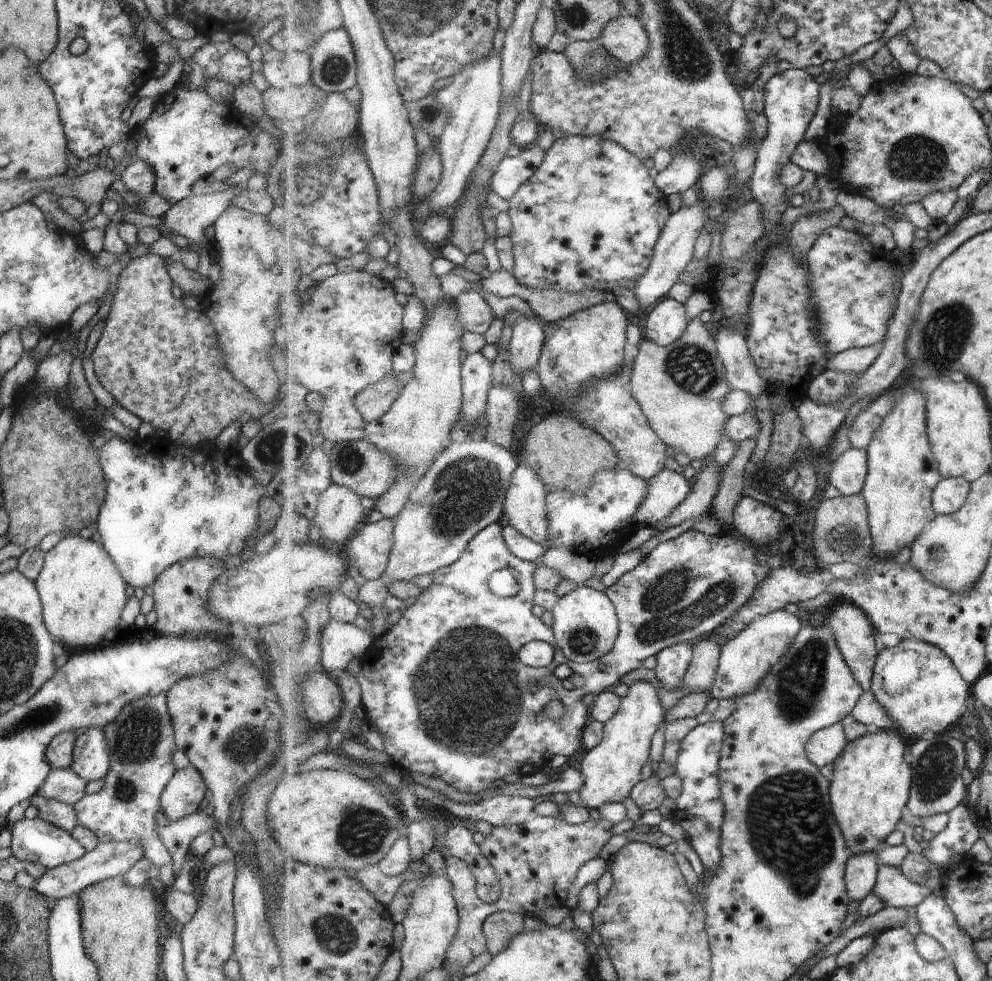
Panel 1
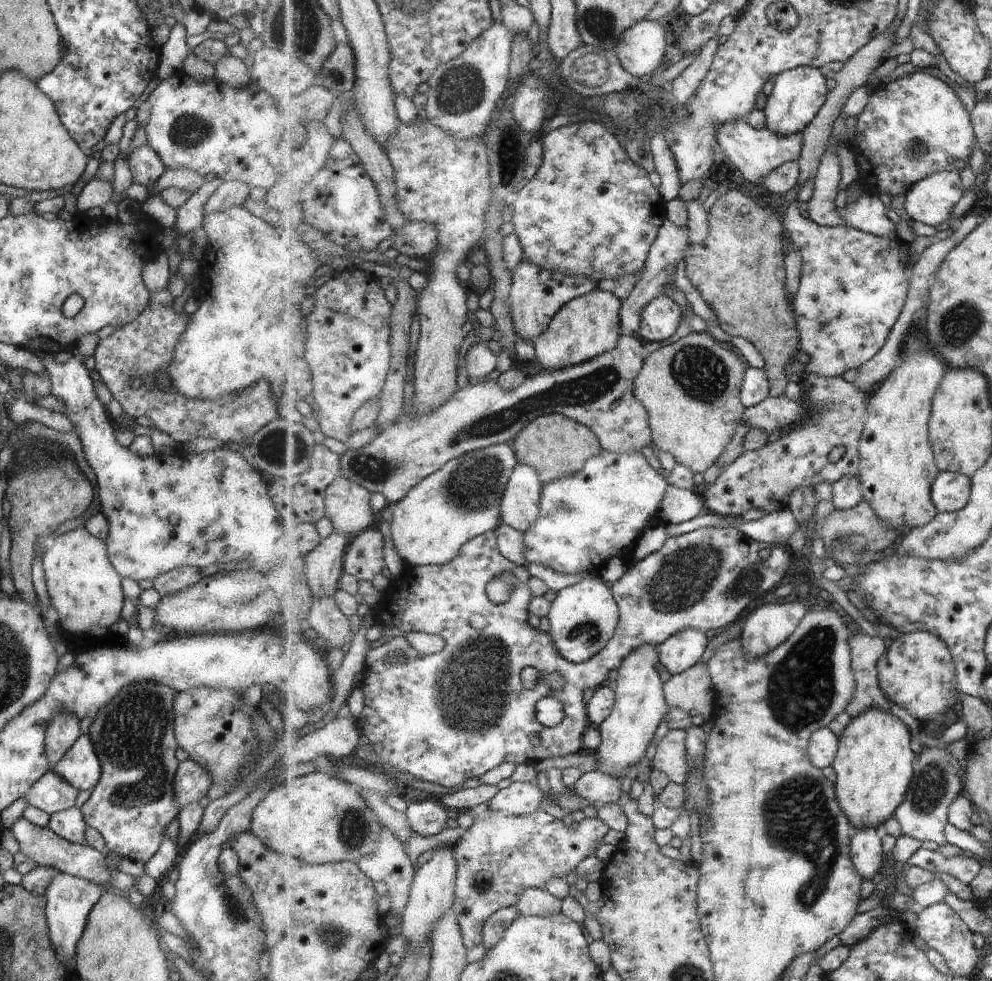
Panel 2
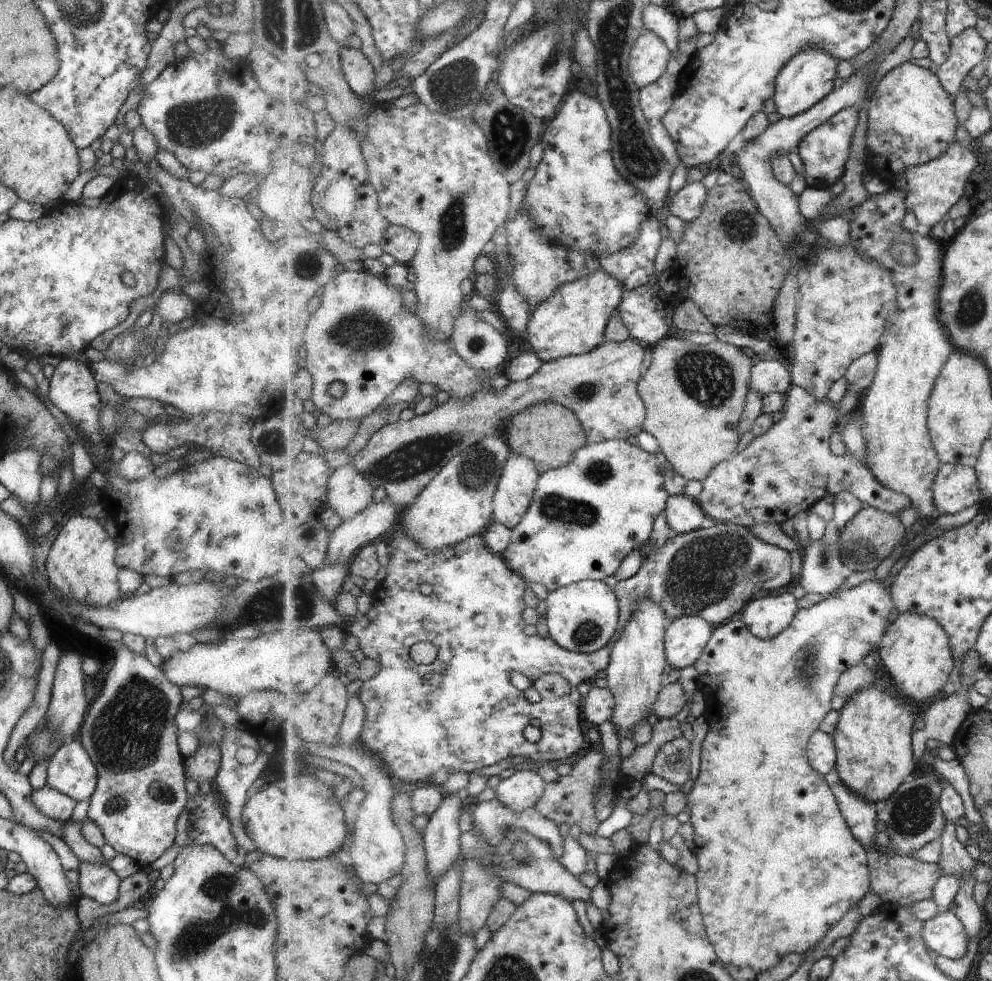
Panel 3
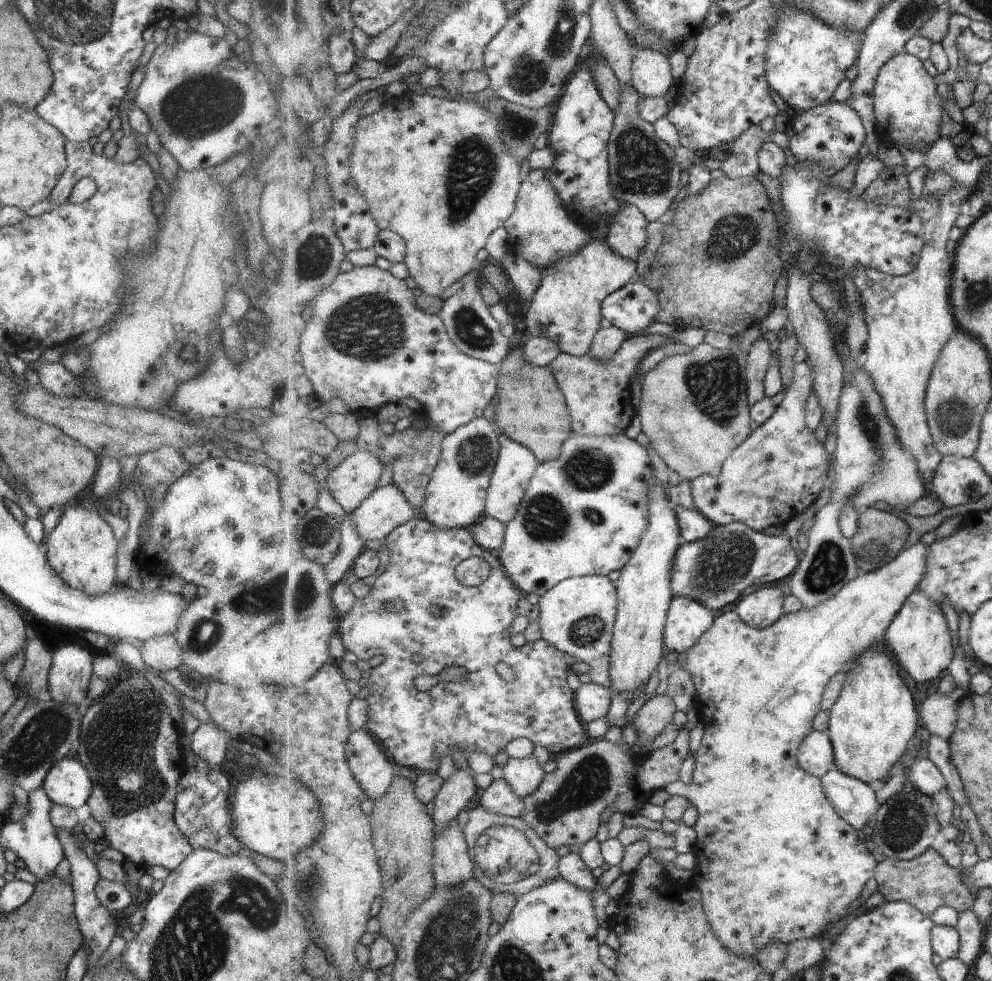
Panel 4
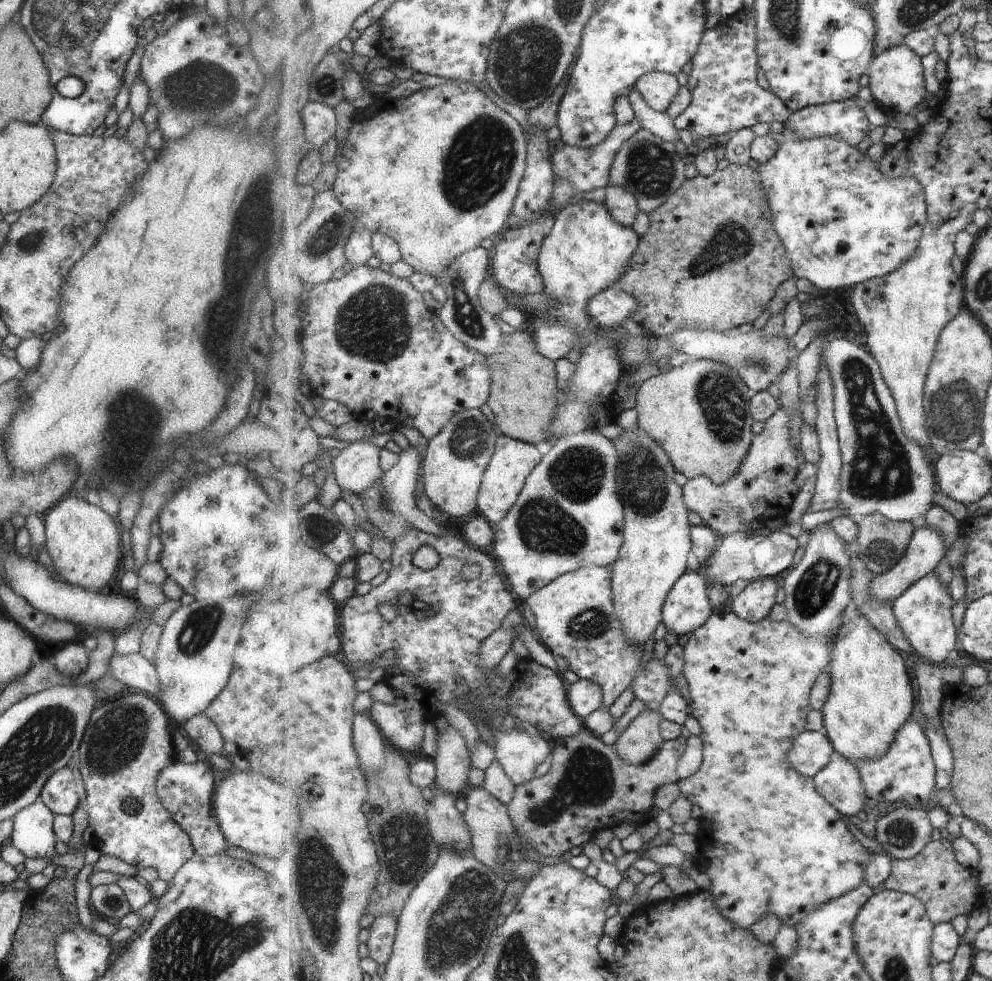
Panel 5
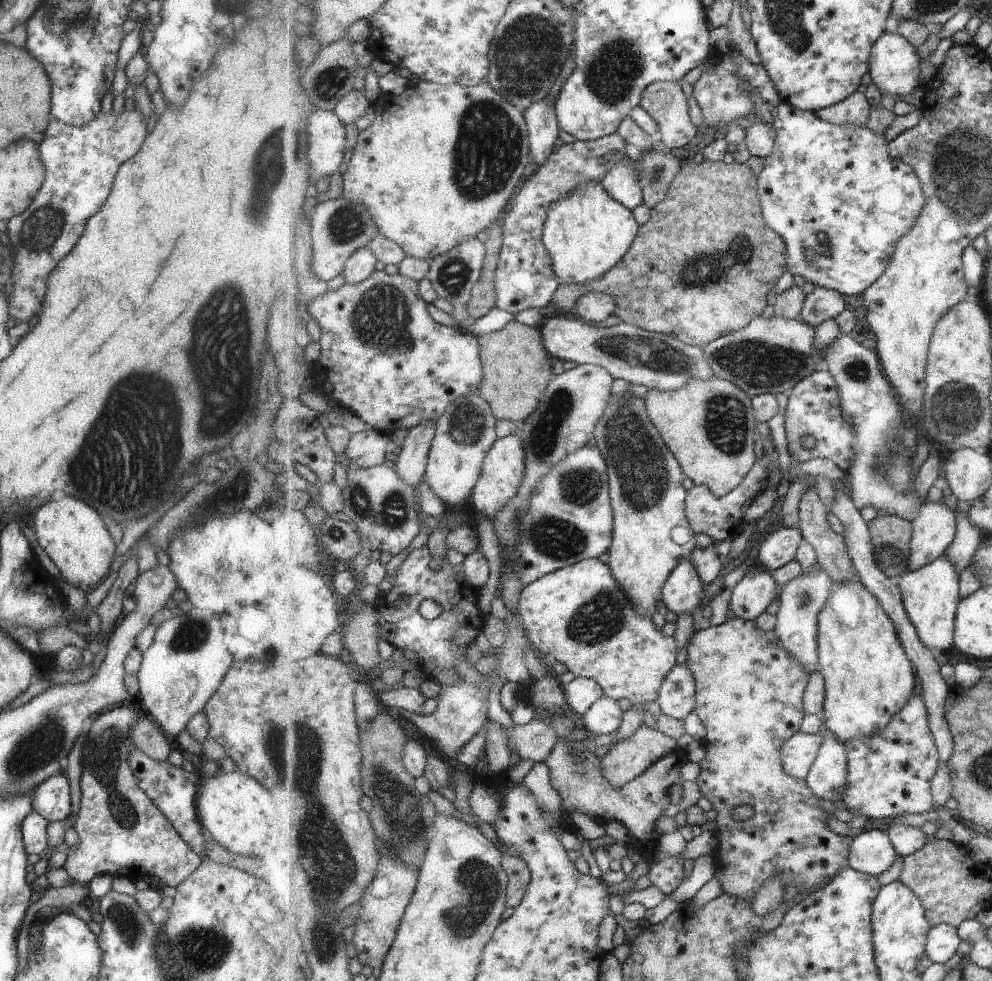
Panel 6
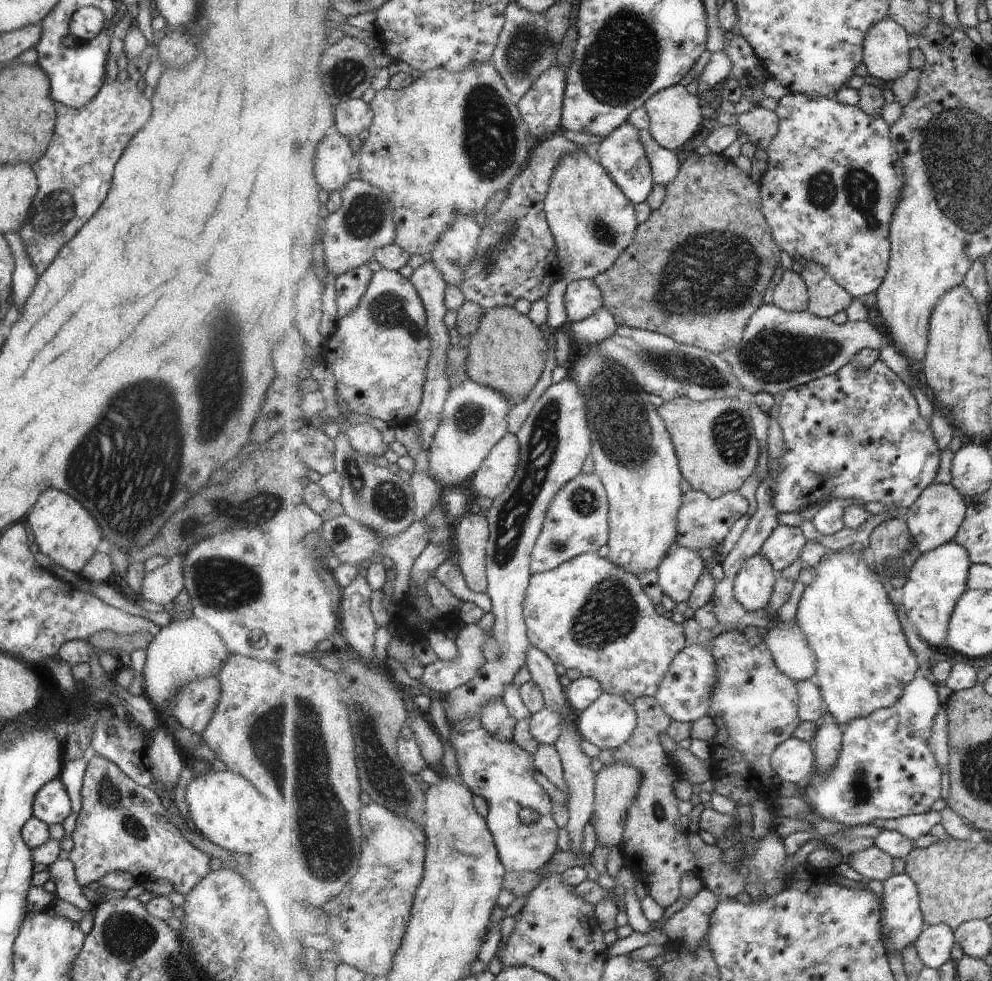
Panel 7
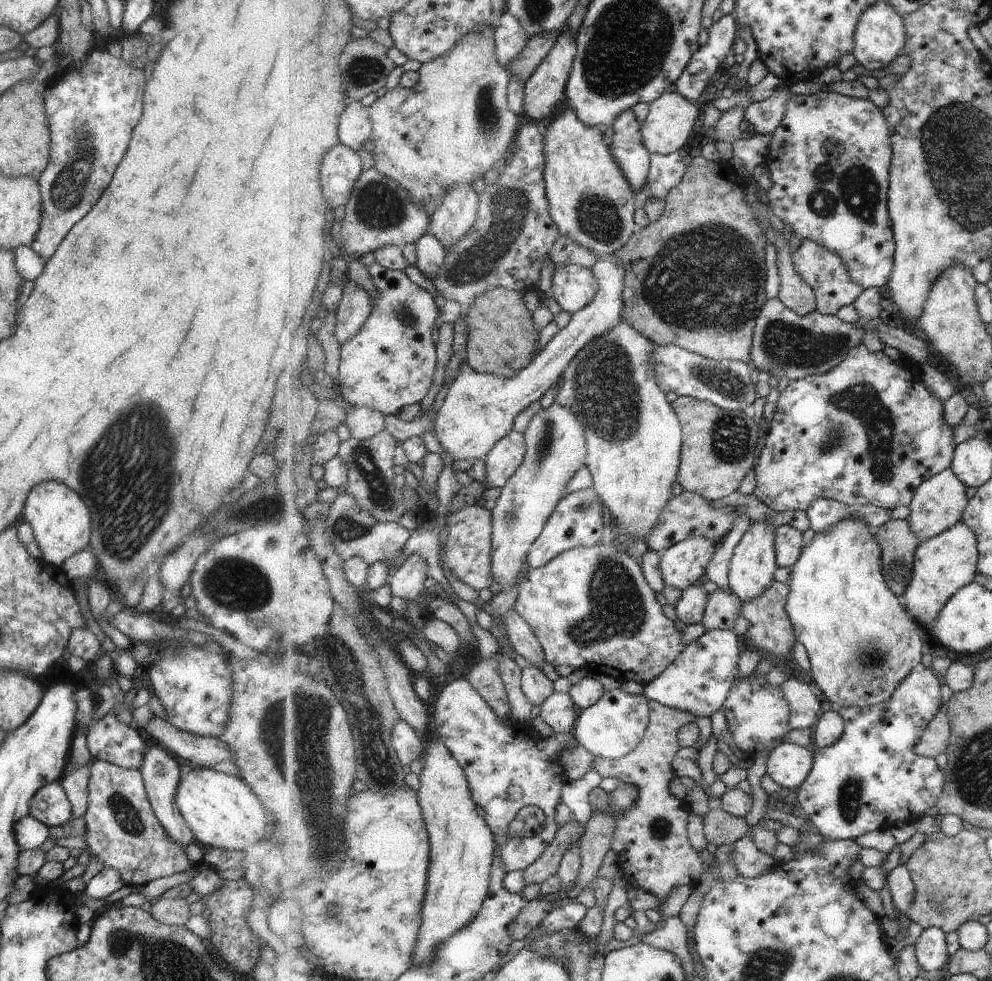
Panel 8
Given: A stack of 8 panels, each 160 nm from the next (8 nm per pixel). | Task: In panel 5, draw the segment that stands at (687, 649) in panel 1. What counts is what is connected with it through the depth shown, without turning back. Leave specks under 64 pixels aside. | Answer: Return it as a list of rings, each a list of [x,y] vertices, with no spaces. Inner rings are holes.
[[[687,570],[682,578],[675,583],[669,598],[666,600],[664,607],[664,618],[662,630],[669,630],[677,636],[690,636],[701,628],[715,614],[712,604],[709,604],[709,594],[707,594],[706,578],[697,570]]]

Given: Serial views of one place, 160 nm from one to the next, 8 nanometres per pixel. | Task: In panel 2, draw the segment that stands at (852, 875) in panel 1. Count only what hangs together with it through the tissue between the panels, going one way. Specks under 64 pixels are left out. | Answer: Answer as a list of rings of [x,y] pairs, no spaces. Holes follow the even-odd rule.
[[[855,828],[857,834],[851,840],[851,858],[857,872],[865,881],[871,881],[885,865],[882,830],[872,828]]]

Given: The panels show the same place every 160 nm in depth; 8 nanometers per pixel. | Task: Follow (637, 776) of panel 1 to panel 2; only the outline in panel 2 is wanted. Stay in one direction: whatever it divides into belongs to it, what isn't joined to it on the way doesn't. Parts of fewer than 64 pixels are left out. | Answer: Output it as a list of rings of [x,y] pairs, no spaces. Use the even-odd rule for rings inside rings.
[[[644,645],[634,651],[614,673],[617,688],[616,703],[611,716],[597,725],[602,736],[601,746],[596,750],[596,770],[609,773],[613,778],[623,780],[629,768],[637,768],[645,758],[649,744],[655,738],[655,730],[667,717],[670,707],[664,692],[661,674],[655,668],[659,661],[658,647]]]

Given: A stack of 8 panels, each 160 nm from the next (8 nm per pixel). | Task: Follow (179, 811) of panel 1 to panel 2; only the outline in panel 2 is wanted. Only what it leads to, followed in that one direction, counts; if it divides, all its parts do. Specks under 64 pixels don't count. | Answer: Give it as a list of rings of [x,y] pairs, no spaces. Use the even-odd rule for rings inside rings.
[[[191,759],[179,761],[173,780],[173,794],[177,806],[180,808],[189,803],[198,803],[206,796],[211,784],[208,772]]]

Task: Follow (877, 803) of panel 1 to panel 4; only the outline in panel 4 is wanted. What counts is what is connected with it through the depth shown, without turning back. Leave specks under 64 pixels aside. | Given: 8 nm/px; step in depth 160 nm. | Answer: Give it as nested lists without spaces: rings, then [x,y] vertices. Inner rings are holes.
[[[867,651],[858,657],[847,674],[848,679],[842,695],[830,710],[829,736],[834,744],[835,760],[838,769],[847,776],[877,787],[880,783],[886,782],[901,763],[903,754],[907,752],[907,744],[918,729],[920,714],[917,714],[915,698],[909,686],[905,684],[905,680],[901,678],[895,661],[891,660],[885,652]]]

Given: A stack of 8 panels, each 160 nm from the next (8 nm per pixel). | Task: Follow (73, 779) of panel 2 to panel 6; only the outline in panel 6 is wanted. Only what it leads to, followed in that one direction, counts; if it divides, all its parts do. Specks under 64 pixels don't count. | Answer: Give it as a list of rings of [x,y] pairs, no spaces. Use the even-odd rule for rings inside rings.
[[[63,772],[38,784],[30,797],[32,810],[48,822],[62,821],[70,813],[70,784]]]

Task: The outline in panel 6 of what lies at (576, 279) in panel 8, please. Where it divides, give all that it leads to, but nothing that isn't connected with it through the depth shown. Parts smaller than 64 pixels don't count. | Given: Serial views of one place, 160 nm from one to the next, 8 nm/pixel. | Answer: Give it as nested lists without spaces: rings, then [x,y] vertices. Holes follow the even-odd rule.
[[[591,291],[577,301],[572,315],[591,324],[602,323],[613,316],[617,308],[616,298],[612,295]]]

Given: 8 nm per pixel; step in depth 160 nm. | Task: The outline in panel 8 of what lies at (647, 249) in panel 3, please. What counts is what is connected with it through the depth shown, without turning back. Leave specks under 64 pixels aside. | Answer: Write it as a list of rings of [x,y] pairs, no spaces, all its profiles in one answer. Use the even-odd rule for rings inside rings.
[[[634,110],[624,112],[612,124],[613,137],[610,151],[626,176],[635,195],[648,186],[648,176],[652,160],[649,149],[644,145],[642,122],[636,117]]]

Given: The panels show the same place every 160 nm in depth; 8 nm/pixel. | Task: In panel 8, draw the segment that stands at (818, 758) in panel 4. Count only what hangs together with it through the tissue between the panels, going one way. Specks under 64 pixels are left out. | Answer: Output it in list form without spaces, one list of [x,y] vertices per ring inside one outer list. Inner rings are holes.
[[[785,740],[768,755],[766,772],[780,786],[801,786],[814,767],[814,757],[804,746]]]

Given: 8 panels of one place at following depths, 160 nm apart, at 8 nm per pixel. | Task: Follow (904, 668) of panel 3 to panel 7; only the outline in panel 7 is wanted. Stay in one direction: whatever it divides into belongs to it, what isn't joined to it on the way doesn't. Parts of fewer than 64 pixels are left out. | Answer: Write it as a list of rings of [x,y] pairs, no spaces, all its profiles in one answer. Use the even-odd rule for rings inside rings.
[[[953,540],[920,555],[911,569],[909,580],[903,585],[901,604],[905,614],[916,624],[921,638],[935,649],[946,646],[955,607],[969,589],[968,576],[972,564],[968,550]]]

